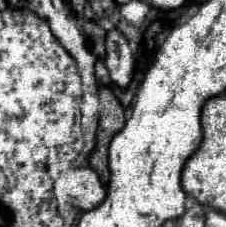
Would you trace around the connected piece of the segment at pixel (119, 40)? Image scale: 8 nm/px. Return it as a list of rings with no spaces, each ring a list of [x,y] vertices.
[[[109,30],[107,32],[107,38],[105,38],[105,46],[107,46],[107,58],[105,58],[105,64],[109,68],[109,74],[111,74],[111,80],[125,88],[131,78],[133,78],[133,72],[135,72],[135,66],[137,66],[137,60],[135,60],[135,52],[131,50],[127,38],[117,30]]]

